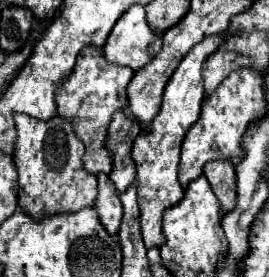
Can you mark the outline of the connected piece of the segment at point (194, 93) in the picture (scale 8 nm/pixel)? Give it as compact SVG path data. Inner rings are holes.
M214 35L210 39L204 39L192 51L182 59L174 75L170 77L164 101L160 107L160 113L150 125L150 133L140 133L132 147L132 159L136 163L136 191L138 191L138 207L140 207L140 227L142 227L142 239L146 249L164 245L162 235L162 213L176 205L180 197L184 197L184 189L178 181L178 163L180 163L180 147L186 131L194 125L194 121L200 115L200 107L204 101L204 85L202 85L202 63L212 53L212 49L220 47L224 41L222 35Z

